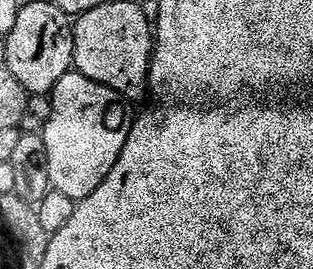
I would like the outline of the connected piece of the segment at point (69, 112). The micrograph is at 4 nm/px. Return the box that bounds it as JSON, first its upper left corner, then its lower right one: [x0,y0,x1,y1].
[44,70,134,201]

